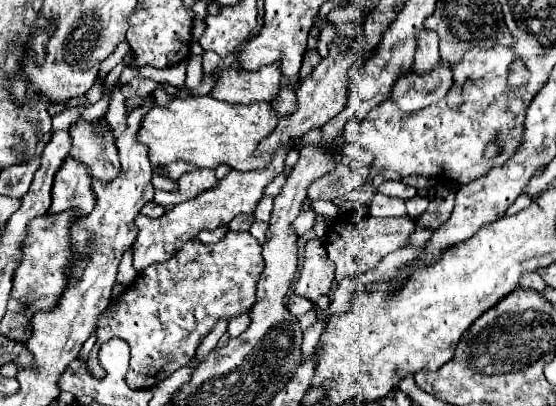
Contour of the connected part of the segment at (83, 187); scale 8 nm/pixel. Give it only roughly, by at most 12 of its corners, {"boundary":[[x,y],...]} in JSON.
{"boundary":[[69,156],[55,174],[49,214],[85,216],[95,196],[85,166]]}

